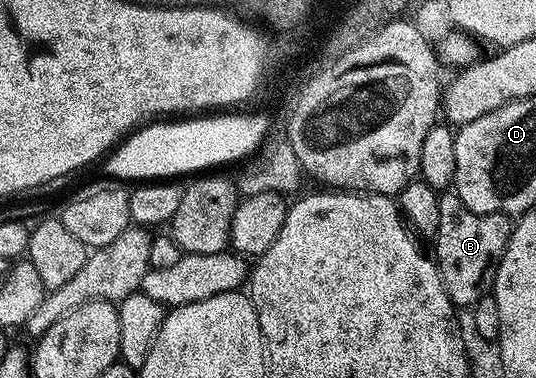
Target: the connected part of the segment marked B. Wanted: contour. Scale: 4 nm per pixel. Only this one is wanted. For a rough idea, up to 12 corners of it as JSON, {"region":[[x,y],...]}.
{"region":[[438,198],[438,280],[456,307],[494,288],[512,221]]}

